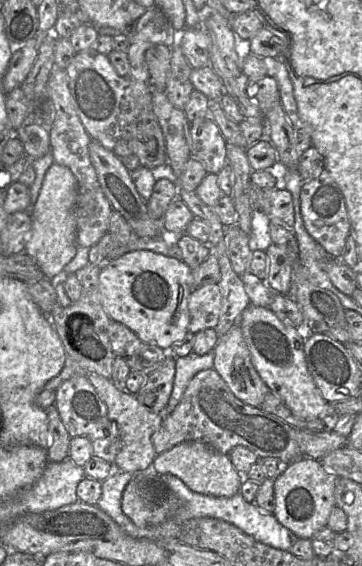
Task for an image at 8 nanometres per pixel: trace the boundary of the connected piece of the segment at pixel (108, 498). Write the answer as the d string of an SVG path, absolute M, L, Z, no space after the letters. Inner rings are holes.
M114 470L102 482L102 495L97 503L98 508L108 514L128 535L134 538L159 539L159 533L153 528L136 526L122 510L122 496L126 486L135 478L136 473Z

